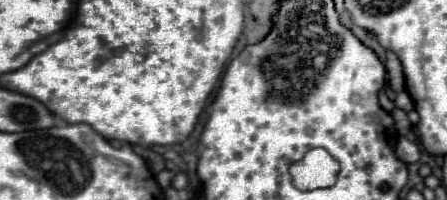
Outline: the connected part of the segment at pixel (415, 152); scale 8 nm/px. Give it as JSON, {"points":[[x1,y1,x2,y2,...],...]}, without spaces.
{"points":[[400,138,400,140,398,140,396,154,398,154,398,158,400,158,402,162,406,162,406,164,418,162,420,156,422,156,422,154,420,154,420,148,418,148,414,142,410,142,408,138]]}

